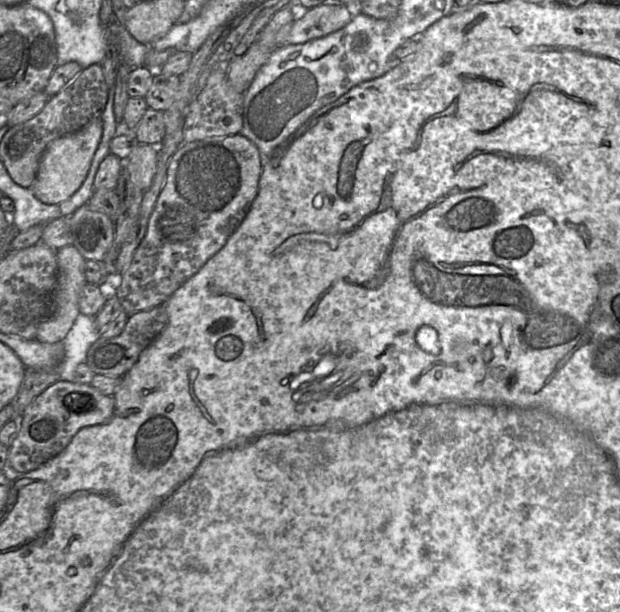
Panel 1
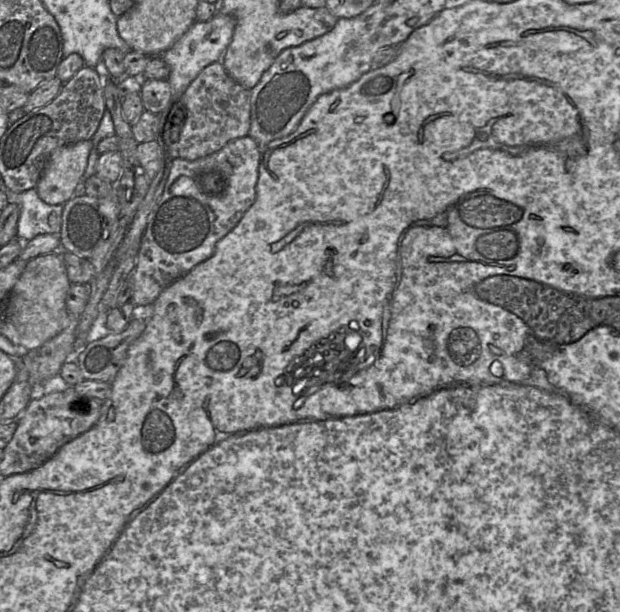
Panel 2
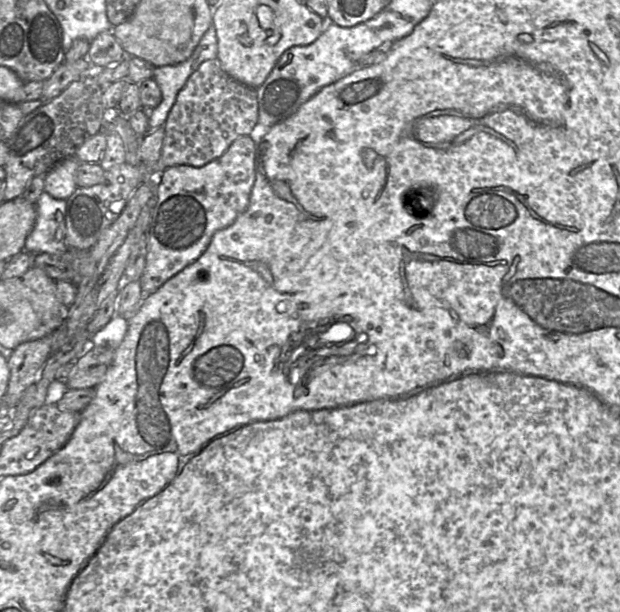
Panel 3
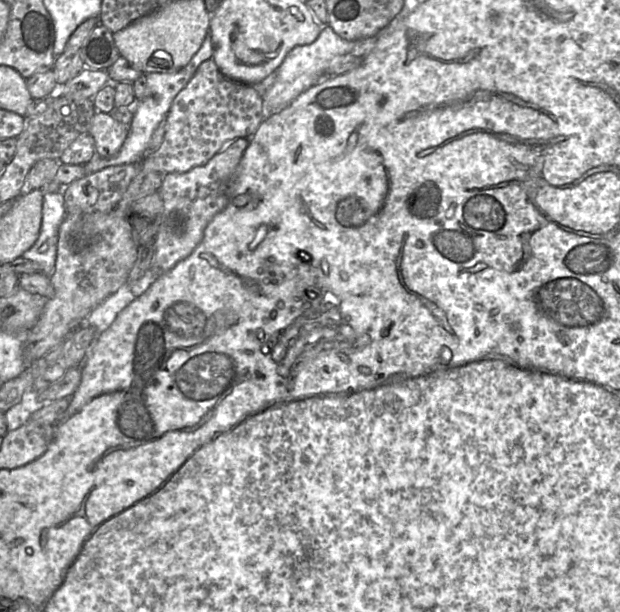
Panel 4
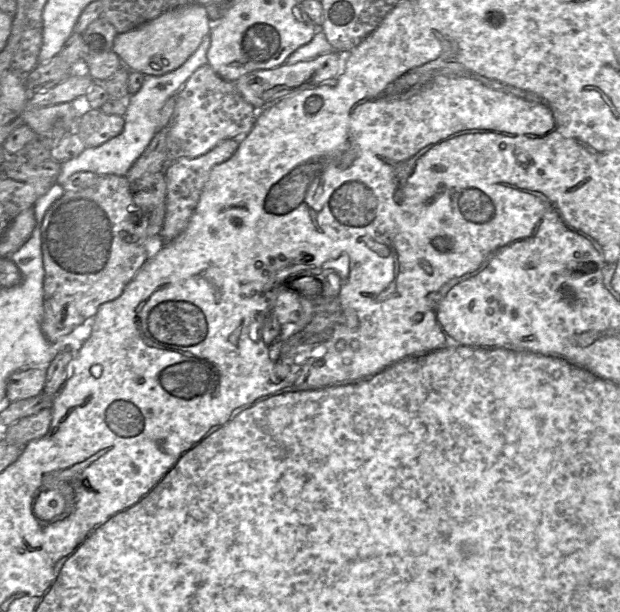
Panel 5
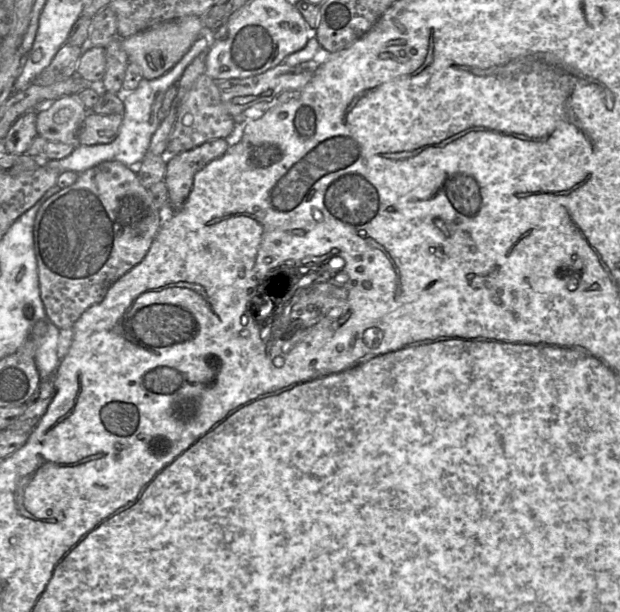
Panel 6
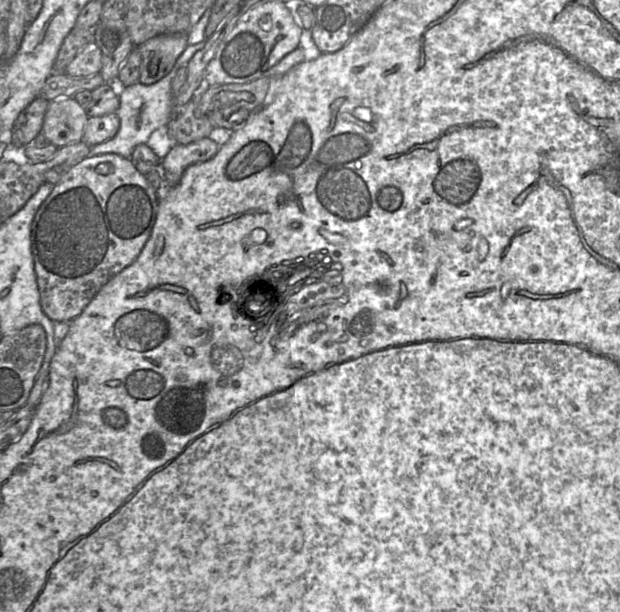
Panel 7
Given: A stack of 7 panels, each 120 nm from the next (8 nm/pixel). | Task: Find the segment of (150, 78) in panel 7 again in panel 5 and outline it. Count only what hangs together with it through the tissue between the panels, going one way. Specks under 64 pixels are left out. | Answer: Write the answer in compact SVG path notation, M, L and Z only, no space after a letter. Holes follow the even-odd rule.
M190 4L164 12L157 18L125 33L117 34L112 51L130 71L144 75L161 76L179 68L199 47L204 37L210 34L212 22L207 16L205 6Z

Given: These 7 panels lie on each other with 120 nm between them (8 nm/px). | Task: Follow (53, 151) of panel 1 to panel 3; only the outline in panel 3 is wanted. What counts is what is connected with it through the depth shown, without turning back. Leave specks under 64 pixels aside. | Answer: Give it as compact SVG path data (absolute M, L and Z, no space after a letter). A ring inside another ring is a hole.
M71 156L54 165L45 175L44 191L53 198L67 200L78 188L76 171L79 163Z

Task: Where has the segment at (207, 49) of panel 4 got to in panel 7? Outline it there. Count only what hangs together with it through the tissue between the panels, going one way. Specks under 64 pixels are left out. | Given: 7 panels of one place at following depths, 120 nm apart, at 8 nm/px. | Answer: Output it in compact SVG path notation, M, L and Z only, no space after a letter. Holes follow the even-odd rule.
M206 40L197 44L188 44L184 52L179 56L171 71L159 81L144 85L137 82L127 87L118 89L118 97L120 100L119 108L116 112L120 119L120 128L117 134L110 140L91 146L89 156L100 154L114 153L130 159L134 148L138 144L146 143L151 133L161 126L168 125L173 117L173 95L171 91L171 83L177 71L187 66L193 55L202 49Z

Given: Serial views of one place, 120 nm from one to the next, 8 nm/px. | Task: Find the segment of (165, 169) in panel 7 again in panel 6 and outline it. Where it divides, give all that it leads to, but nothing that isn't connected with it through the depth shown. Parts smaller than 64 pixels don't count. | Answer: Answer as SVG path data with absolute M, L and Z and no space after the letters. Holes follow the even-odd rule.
M212 139L167 158L164 181L168 190L168 201L174 211L180 209L187 200L195 174L212 160L224 155L228 148L226 139Z

